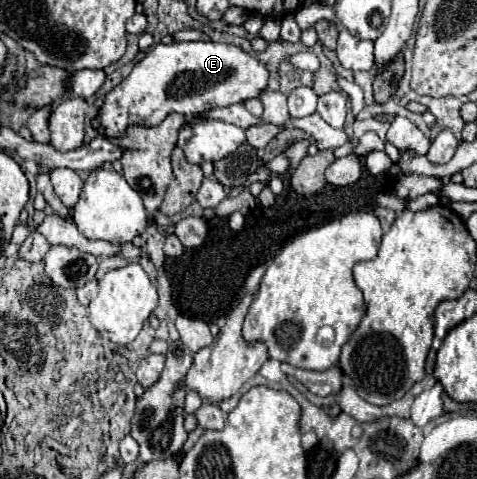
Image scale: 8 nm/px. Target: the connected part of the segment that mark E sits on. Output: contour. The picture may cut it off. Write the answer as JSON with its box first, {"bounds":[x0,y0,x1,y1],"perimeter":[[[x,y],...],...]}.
{"bounds":[97,43,267,137],"perimeter":[[[159,43],[155,45],[133,71],[107,95],[99,107],[97,119],[101,123],[101,133],[105,137],[121,137],[127,127],[157,127],[167,115],[181,113],[191,117],[213,107],[227,107],[233,103],[259,97],[267,87],[265,65],[245,53],[241,47],[227,43]]]}

